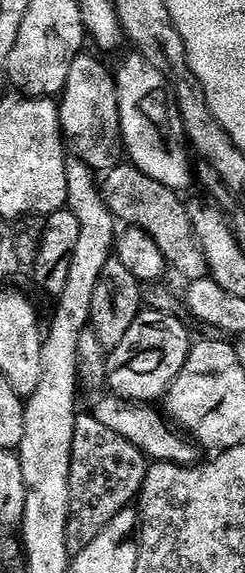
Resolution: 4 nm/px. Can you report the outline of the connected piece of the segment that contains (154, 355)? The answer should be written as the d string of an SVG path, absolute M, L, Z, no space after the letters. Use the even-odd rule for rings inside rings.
M147 308L139 313L136 323L128 327L124 343L106 358L106 384L113 396L133 403L156 403L152 401L161 402L169 394L170 384L180 375L192 344L185 323L174 315L170 311Z

